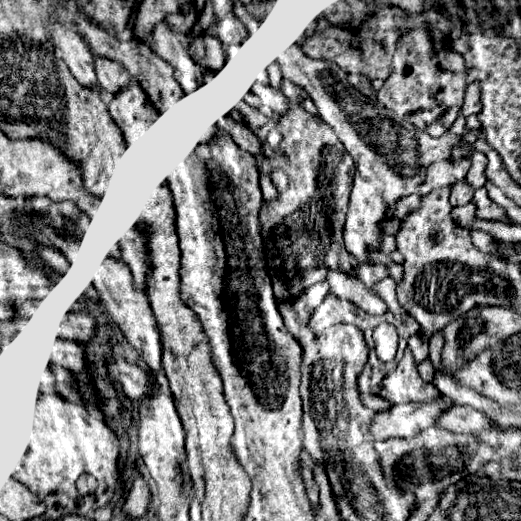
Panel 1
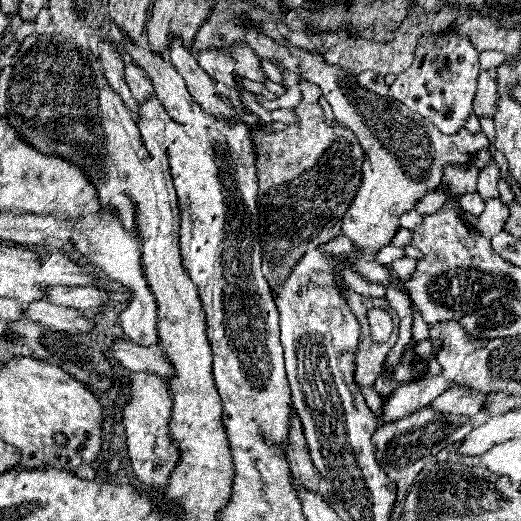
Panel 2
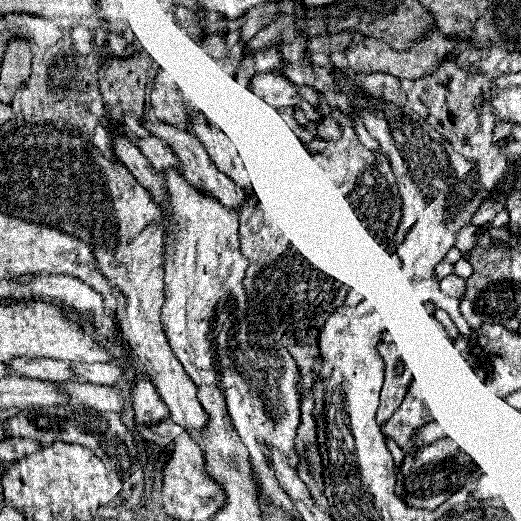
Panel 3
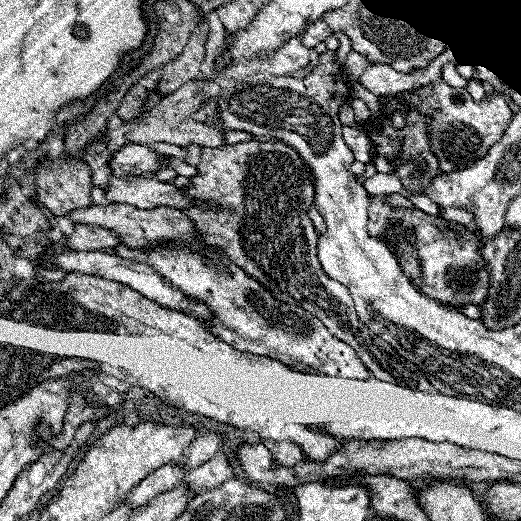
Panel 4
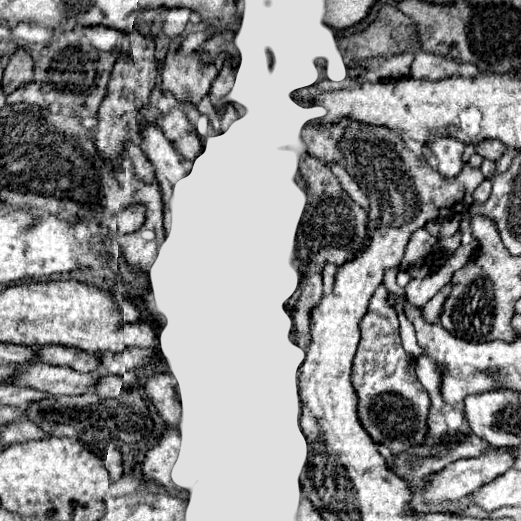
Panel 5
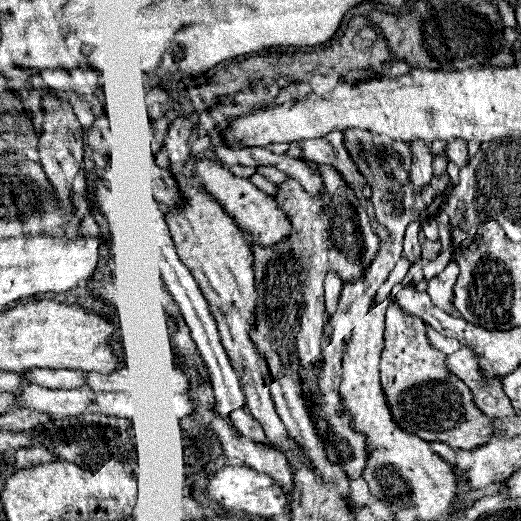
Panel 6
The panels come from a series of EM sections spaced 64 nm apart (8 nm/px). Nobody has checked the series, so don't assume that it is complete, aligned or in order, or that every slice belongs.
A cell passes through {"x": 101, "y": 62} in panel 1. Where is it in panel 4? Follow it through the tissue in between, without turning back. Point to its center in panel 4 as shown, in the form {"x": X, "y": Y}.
{"x": 91, "y": 238}

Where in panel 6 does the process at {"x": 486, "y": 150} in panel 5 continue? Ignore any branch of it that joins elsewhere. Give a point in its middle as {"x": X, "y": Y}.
{"x": 458, "y": 151}

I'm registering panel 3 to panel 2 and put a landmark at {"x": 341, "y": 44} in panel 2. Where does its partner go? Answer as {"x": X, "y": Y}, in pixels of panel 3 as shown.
{"x": 353, "y": 35}

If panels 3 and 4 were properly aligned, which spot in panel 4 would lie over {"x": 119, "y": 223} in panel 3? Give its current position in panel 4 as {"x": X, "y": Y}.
{"x": 95, "y": 311}

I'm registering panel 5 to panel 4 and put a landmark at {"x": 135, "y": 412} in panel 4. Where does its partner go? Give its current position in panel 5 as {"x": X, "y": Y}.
{"x": 87, "y": 289}

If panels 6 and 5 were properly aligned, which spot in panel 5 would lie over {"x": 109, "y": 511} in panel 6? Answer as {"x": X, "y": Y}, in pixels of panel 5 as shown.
{"x": 86, "y": 512}

